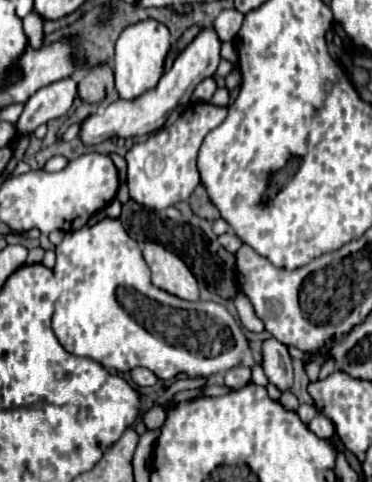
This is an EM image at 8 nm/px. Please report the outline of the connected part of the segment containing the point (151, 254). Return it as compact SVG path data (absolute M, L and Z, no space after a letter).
M147 242L143 248L143 258L151 270L151 280L157 288L183 300L199 300L197 278L179 256L165 250L161 244Z

